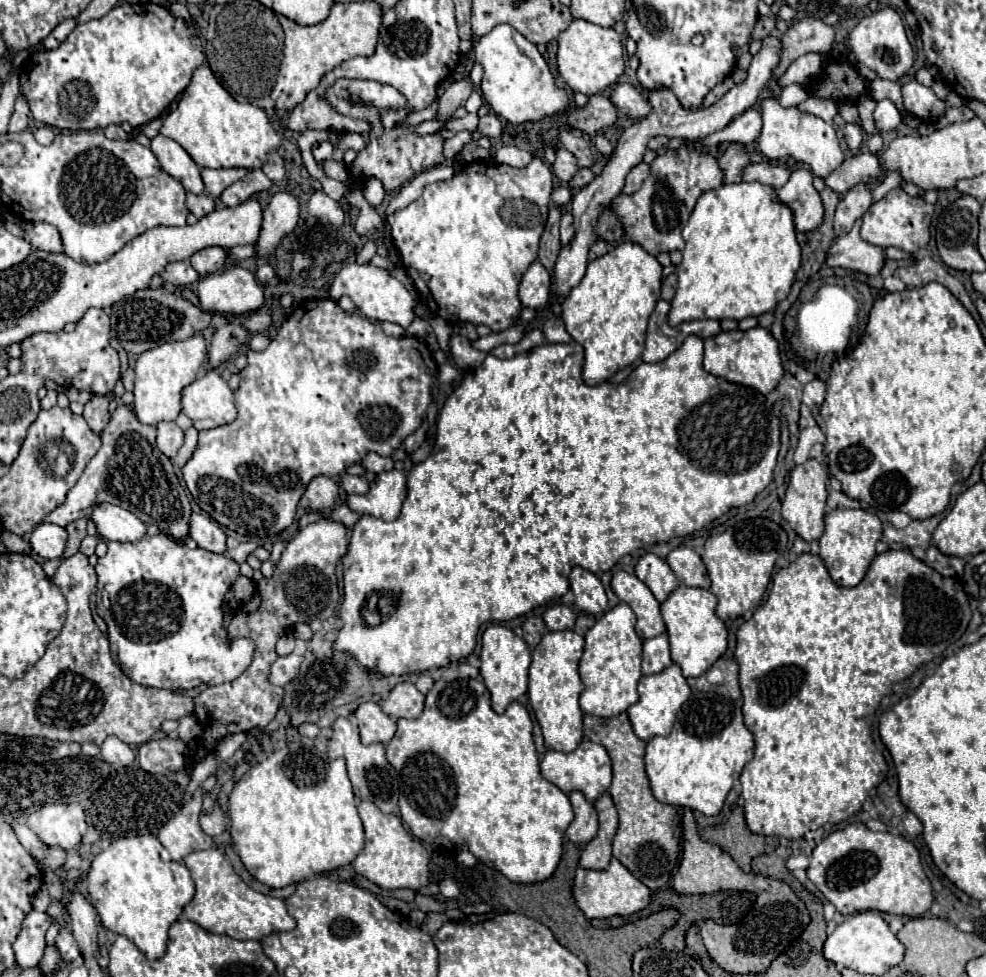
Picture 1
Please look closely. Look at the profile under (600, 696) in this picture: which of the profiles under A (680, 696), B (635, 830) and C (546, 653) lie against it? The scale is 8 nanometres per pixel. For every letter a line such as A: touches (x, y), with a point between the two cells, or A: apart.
A: touches (637, 692)
B: touches (604, 717)
C: touches (580, 677)

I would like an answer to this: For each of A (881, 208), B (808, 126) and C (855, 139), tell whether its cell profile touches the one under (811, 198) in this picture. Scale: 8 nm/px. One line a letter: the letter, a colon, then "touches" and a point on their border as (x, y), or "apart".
A: apart
B: touches (808, 168)
C: apart

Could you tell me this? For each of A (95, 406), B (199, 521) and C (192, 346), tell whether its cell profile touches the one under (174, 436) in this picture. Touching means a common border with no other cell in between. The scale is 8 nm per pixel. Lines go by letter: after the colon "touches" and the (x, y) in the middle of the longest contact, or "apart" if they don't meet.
A: apart
B: apart
C: touches (165, 420)

